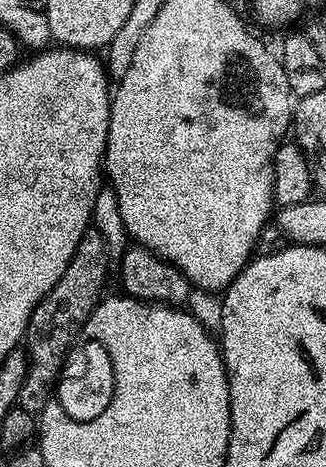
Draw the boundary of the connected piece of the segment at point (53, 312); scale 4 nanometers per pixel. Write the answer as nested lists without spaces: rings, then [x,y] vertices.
[[[91,229],[84,235],[81,245],[77,245],[77,253],[73,253],[73,261],[69,261],[69,269],[53,285],[49,294],[39,302],[29,317],[25,350],[29,356],[25,385],[21,385],[18,406],[30,415],[40,416],[45,405],[56,394],[55,382],[61,379],[67,353],[71,350],[85,321],[91,316],[97,300],[104,294],[103,286],[107,283],[107,246],[98,231]]]

